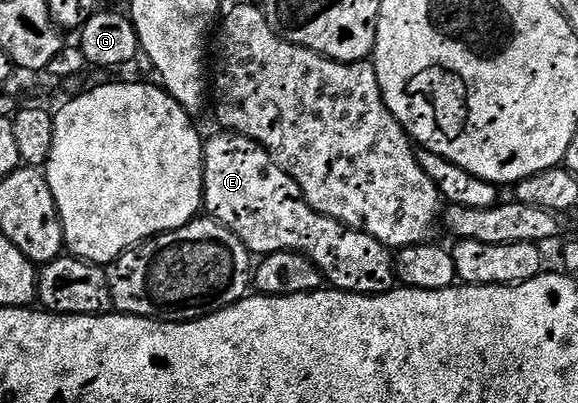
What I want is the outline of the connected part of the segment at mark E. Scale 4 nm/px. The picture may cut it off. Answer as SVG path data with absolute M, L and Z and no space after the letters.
M224 129L218 130L218 132L218 135L213 135L210 139L208 136L203 143L205 156L203 157L203 191L201 198L208 218L217 220L218 223L222 223L231 233L235 233L235 237L239 237L242 245L254 256L264 257L271 253L279 253L280 251L298 251L301 255L307 256L308 259L320 269L324 282L328 284L330 288L339 291L349 291L352 295L385 295L388 291L394 290L394 288L398 286L399 280L395 270L395 255L390 248L385 247L378 239L371 237L367 233L350 231L348 227L343 226L339 221L335 221L331 217L327 217L323 213L311 209L311 205L303 197L299 185L295 185L293 178L287 173L283 173L283 169L276 167L276 165L273 164L272 157L255 141L251 141L246 135L234 135L232 131L226 131Z

